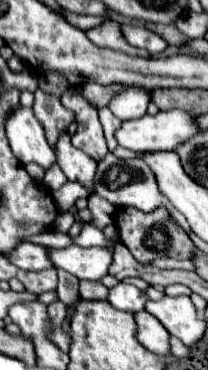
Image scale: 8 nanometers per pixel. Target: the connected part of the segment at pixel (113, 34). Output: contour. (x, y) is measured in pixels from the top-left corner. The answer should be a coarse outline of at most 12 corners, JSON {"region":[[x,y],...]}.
{"region":[[106,17],[86,31],[94,45],[126,55],[150,57],[144,49],[128,45],[118,21]]}

